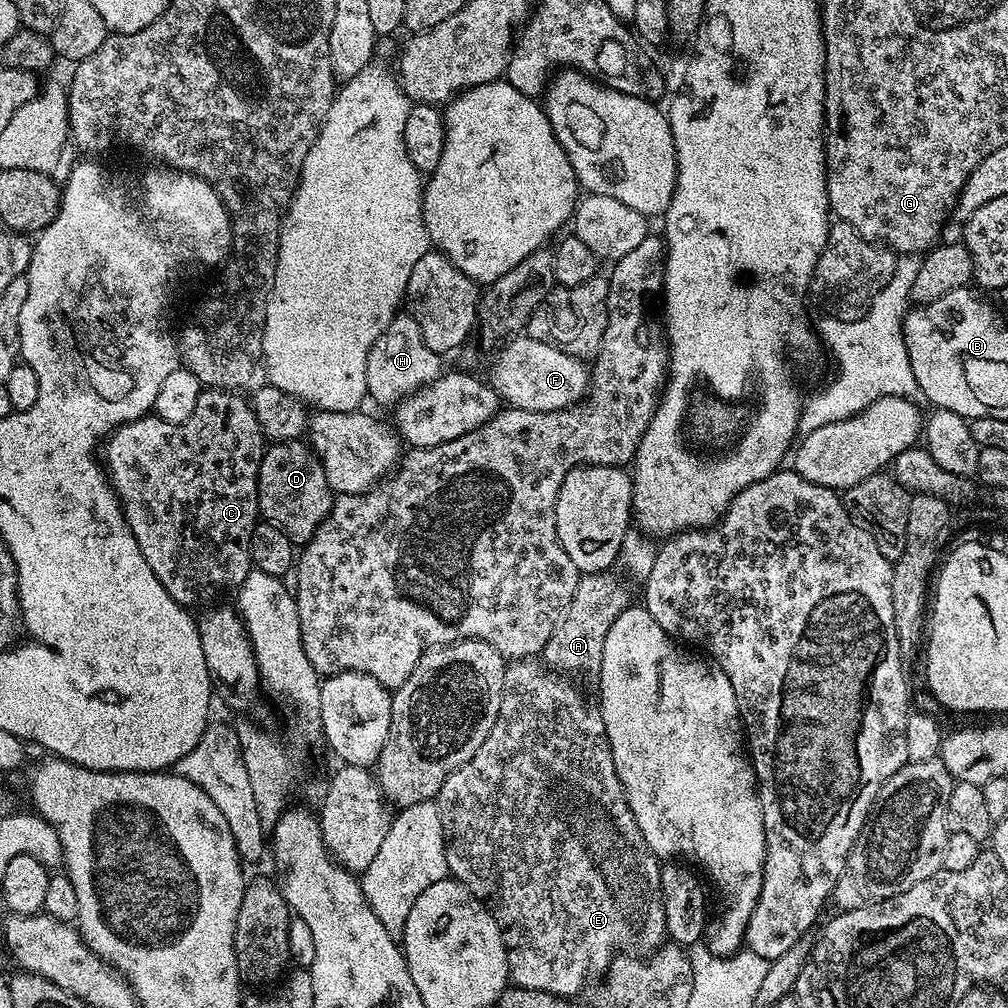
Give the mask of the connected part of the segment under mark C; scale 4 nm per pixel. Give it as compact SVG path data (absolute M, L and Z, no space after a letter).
M219 388L201 391L198 406L194 406L194 414L190 414L190 418L186 422L175 424L174 422L166 422L155 414L149 414L141 416L139 420L131 420L129 424L121 424L115 432L107 437L102 448L102 460L106 465L106 472L110 477L112 488L116 491L116 497L120 500L120 509L124 512L126 522L138 542L138 550L142 550L142 558L146 558L146 562L150 562L150 570L154 570L158 582L162 582L162 586L166 586L170 598L174 598L179 604L193 606L192 604L209 603L208 605L211 605L213 603L211 600L219 592L224 592L227 588L235 589L239 586L252 568L250 538L252 531L256 529L260 516L258 470L264 457L265 447L264 432L260 428L260 423L251 403L243 395L234 392L222 392Z

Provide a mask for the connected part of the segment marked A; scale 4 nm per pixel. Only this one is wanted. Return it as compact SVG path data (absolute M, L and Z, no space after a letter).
M611 571L581 575L578 590L574 590L574 598L570 598L570 606L561 616L554 634L541 652L545 665L551 670L561 674L580 672L599 675L606 634L610 626L614 626L614 618L618 618L618 614L630 606L627 590L616 584L612 575Z

